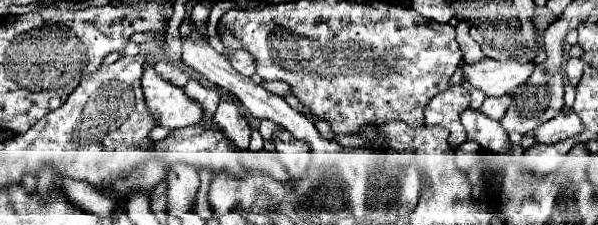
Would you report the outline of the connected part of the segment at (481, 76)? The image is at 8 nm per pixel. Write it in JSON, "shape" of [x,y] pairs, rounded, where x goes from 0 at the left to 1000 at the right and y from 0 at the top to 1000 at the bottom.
{"shape":[[[809,258],[796,284],[769,284],[773,347],[813,427],[843,427],[853,400],[873,382],[890,329],[893,284],[866,284],[866,267],[819,267]]]}

